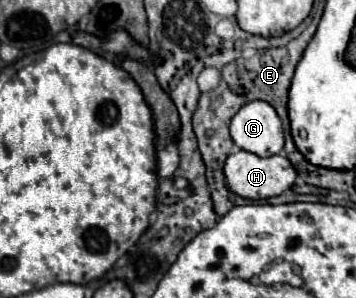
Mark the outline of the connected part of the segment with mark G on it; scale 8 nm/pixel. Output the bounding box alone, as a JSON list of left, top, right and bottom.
[230,101,284,157]

